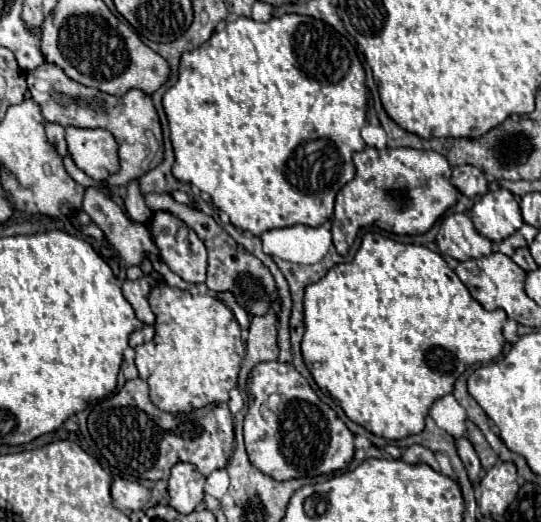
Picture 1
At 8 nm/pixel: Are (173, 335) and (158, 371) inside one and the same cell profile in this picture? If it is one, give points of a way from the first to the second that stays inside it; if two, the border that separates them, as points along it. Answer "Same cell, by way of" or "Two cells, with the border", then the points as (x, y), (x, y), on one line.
Same cell, by way of (181, 350)

